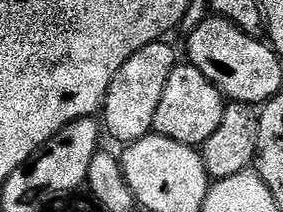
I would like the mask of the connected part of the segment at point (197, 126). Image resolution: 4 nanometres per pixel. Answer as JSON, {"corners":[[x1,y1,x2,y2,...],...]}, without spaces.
{"corners":[[190,63,176,64,169,75,169,83,165,83,165,91,161,94,161,103,157,106,154,132,162,137,173,139,177,143,185,143,201,147,217,127,221,127,225,98,212,81,205,79,197,67]]}

